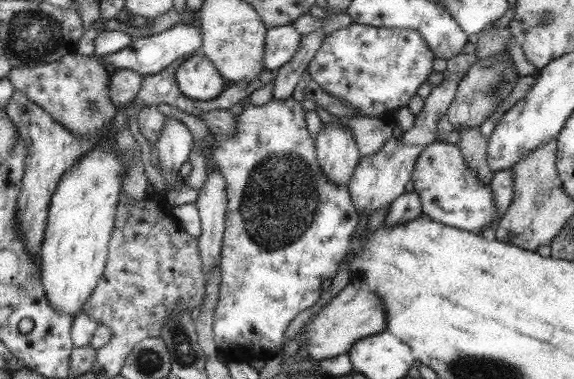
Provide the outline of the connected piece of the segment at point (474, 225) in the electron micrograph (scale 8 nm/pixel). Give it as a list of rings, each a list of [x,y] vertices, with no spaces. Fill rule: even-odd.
[[[434,142],[431,143],[428,147],[425,147],[421,151],[421,156],[417,158],[417,164],[413,167],[413,191],[418,194],[418,197],[421,201],[421,213],[424,217],[428,217],[430,220],[435,222],[440,222],[442,225],[450,226],[451,228],[466,230],[468,233],[479,234],[485,236],[485,234],[489,234],[487,229],[487,225],[491,223],[493,217],[495,217],[495,213],[497,212],[497,203],[493,198],[493,190],[489,188],[489,183],[481,182],[479,177],[469,168],[469,166],[465,163],[464,155],[460,152],[454,144],[448,144],[446,142]]]

